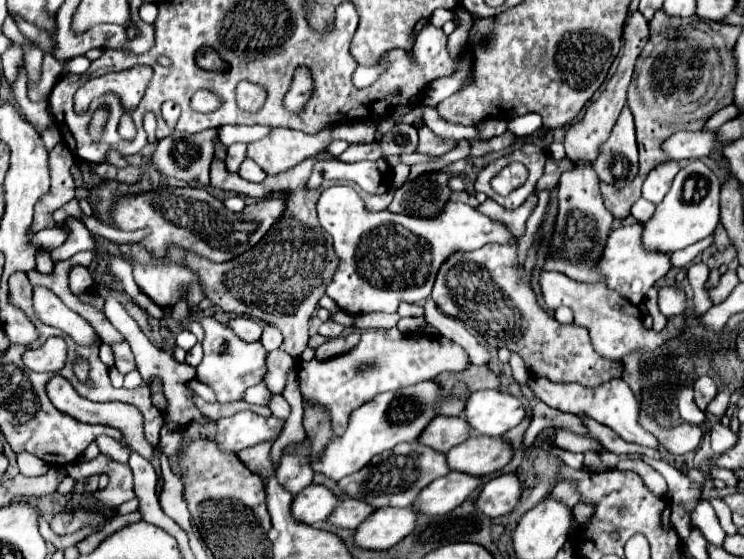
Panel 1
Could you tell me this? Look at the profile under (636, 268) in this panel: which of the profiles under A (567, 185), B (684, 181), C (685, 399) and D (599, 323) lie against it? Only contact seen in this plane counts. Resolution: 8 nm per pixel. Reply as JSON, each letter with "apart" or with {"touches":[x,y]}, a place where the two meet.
{"A":{"touches":[601,255]},"B":{"touches":[646,248]},"C":"apart","D":{"touches":[619,294]}}

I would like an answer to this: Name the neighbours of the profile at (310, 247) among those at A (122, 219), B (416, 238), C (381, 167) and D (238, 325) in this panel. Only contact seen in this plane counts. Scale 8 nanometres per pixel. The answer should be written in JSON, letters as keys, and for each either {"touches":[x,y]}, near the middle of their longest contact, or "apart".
{"A":{"touches":[232,258]},"B":{"touches":[332,241]},"C":{"touches":[312,170]},"D":{"touches":[252,317]}}

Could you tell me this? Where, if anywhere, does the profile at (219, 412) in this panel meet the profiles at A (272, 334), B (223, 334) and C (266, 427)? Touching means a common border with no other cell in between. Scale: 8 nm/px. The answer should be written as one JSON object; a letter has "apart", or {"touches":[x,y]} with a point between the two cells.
{"A":"apart","B":{"touches":[229,402]},"C":{"touches":[244,410]}}

